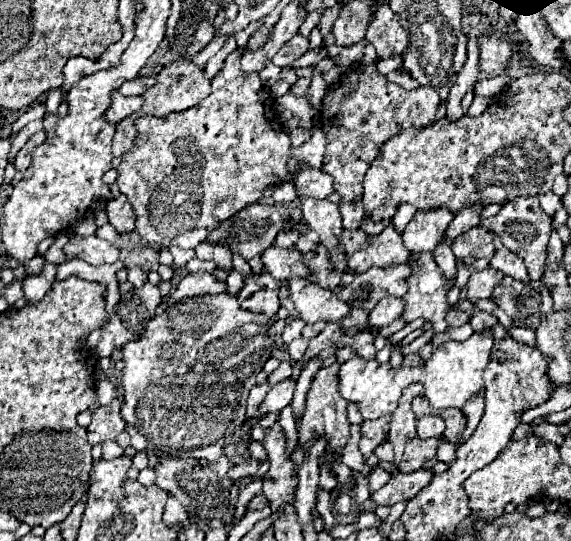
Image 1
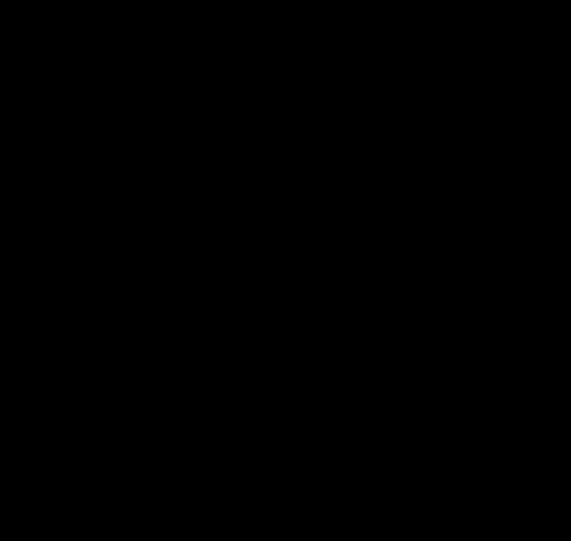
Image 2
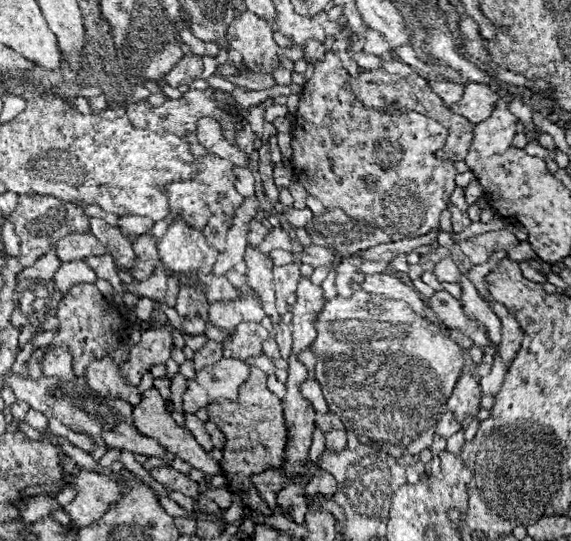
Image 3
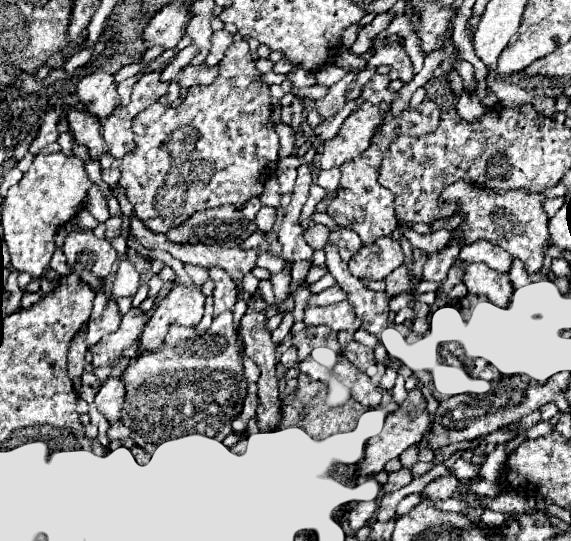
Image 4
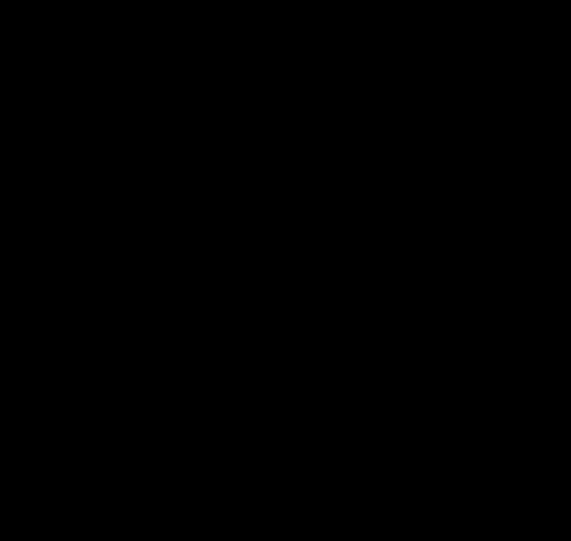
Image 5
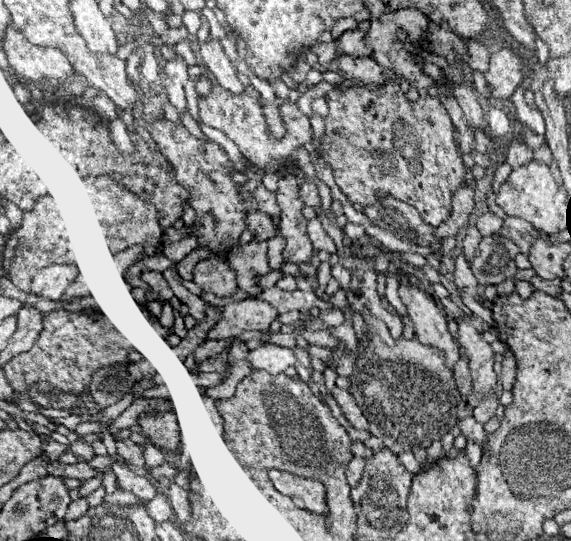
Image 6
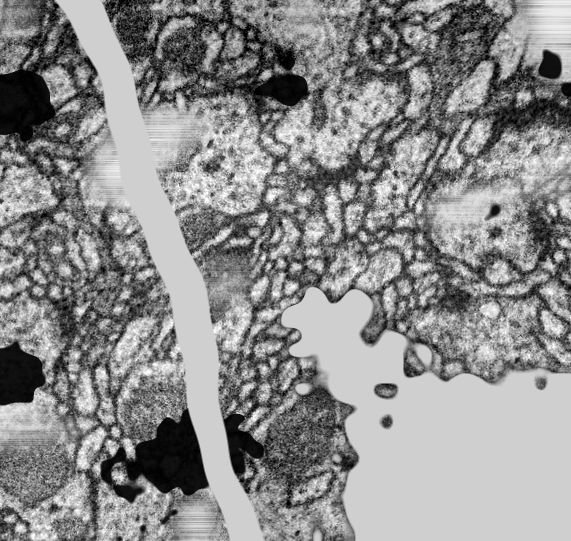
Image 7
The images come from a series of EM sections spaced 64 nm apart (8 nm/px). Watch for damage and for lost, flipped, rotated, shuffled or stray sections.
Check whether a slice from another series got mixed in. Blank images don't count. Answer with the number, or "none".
none

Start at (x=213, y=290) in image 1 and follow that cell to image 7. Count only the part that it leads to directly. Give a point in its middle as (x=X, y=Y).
(x=134, y=349)

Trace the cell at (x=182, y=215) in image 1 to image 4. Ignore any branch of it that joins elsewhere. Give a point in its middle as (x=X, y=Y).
(x=216, y=149)

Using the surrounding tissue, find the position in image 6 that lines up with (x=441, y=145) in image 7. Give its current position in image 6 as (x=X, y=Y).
(x=157, y=151)

